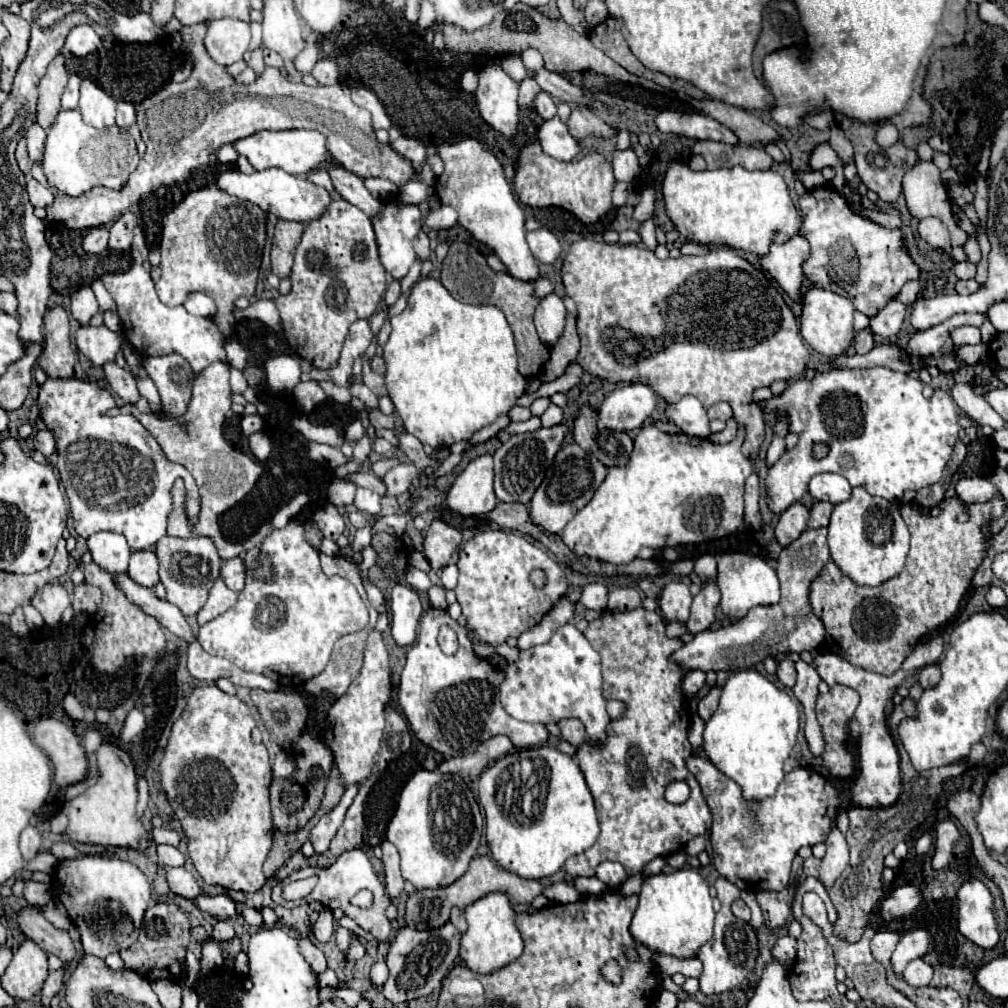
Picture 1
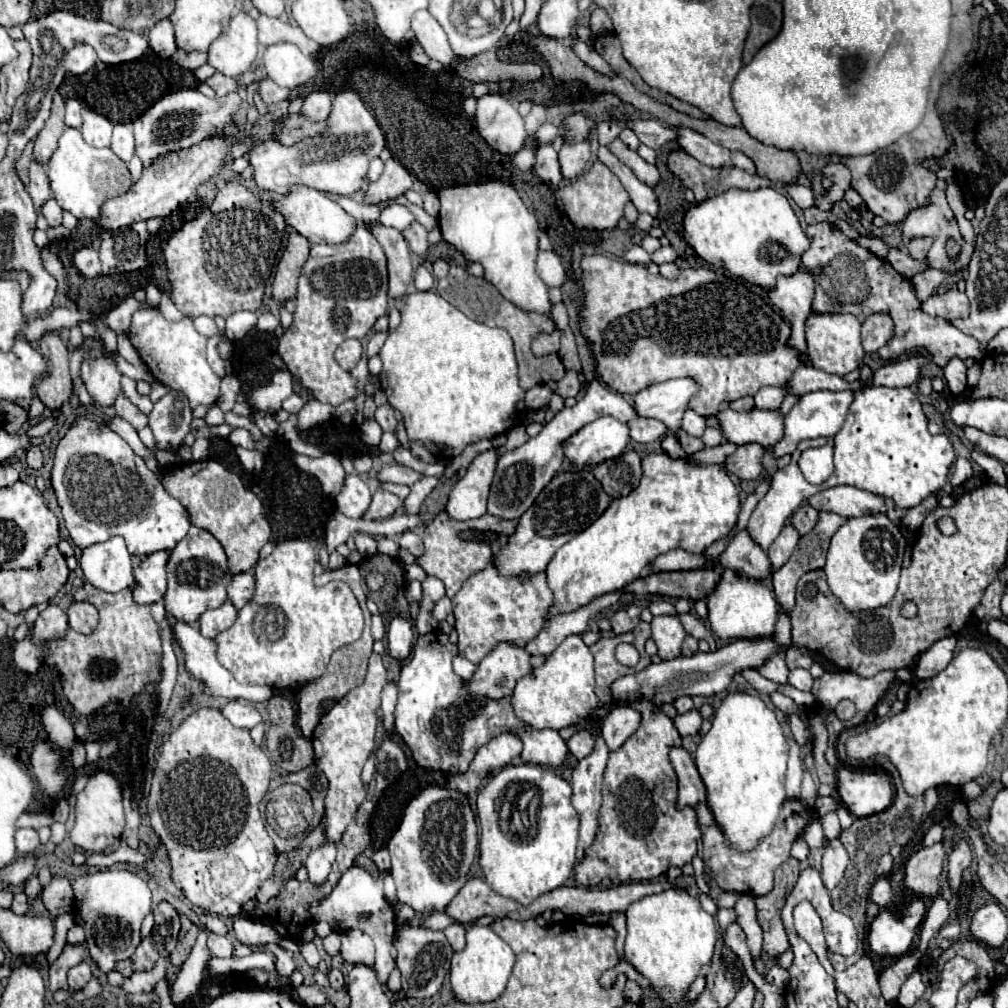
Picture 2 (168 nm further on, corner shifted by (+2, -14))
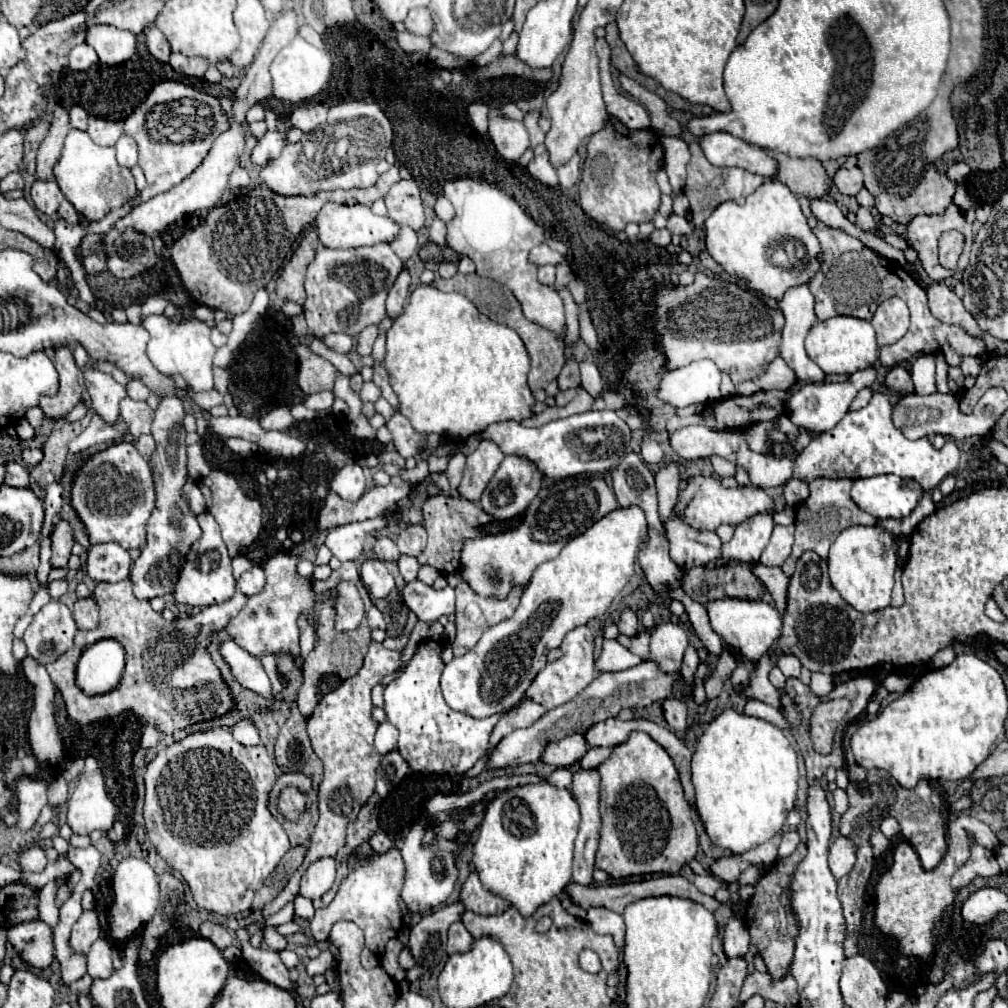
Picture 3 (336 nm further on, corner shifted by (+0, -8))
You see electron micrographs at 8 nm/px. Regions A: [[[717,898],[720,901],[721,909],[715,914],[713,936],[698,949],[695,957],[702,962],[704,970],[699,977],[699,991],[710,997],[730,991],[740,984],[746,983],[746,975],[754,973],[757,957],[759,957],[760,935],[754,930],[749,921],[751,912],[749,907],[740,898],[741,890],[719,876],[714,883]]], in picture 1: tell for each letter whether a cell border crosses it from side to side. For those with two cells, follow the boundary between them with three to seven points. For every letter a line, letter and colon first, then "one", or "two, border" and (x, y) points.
A: two, border (739, 898), (736, 898), (731, 903), (730, 910), (736, 916), (748, 922)

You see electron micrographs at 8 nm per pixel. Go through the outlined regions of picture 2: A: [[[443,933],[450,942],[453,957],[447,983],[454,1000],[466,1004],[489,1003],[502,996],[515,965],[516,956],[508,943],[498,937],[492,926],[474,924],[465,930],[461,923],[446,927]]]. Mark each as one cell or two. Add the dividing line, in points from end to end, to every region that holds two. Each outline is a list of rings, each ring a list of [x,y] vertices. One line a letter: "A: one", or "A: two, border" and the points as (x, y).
A: two, border (466, 930), (464, 947), (453, 952)

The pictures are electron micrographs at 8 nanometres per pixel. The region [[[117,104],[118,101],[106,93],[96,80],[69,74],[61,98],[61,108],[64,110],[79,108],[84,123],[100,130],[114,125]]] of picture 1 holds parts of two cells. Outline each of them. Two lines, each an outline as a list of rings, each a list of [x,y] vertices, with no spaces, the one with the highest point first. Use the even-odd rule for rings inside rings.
[[[69,74],[65,91],[61,98],[61,108],[64,110],[77,109],[79,105],[79,87],[81,78],[76,74]]]
[[[81,78],[79,112],[84,123],[105,130],[115,124],[118,101],[106,93],[96,80]]]

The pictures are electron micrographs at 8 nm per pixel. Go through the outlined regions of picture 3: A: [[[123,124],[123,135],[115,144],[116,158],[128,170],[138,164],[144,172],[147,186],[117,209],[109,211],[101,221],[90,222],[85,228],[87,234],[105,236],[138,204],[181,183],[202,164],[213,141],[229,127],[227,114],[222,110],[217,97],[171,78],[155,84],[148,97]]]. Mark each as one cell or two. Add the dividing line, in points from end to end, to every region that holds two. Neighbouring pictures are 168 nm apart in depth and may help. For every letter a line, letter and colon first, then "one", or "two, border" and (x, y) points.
A: two, border (123, 134), (129, 134), (136, 143), (137, 163)

